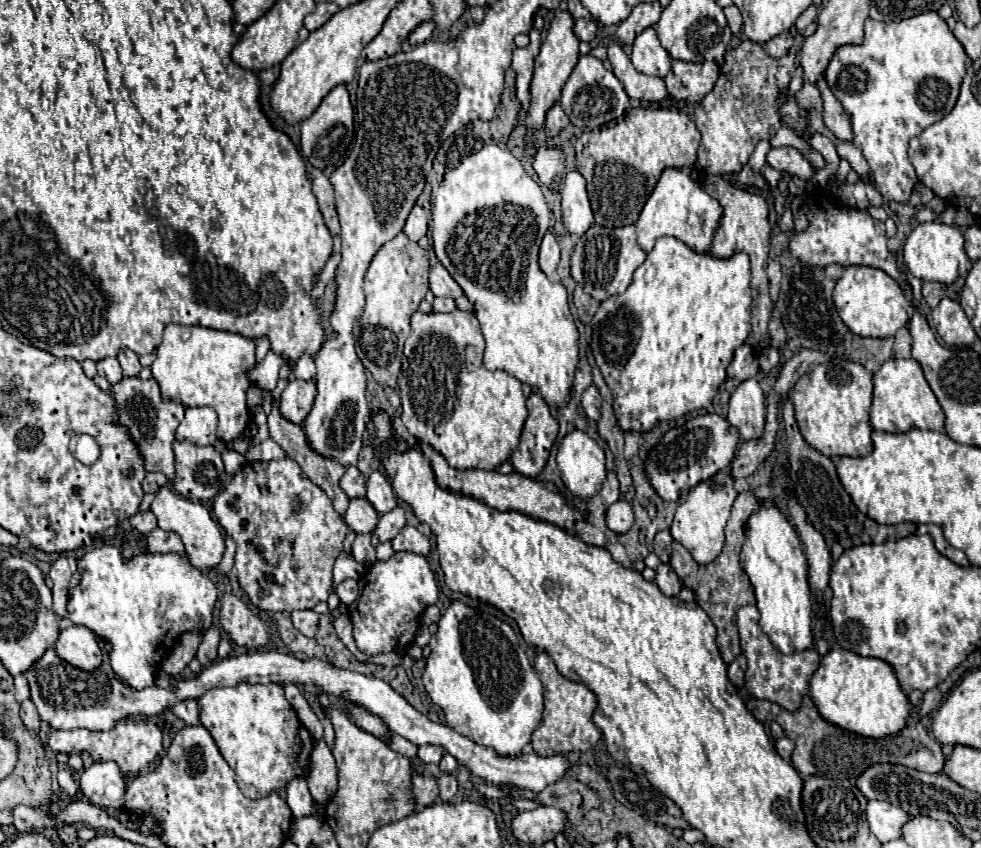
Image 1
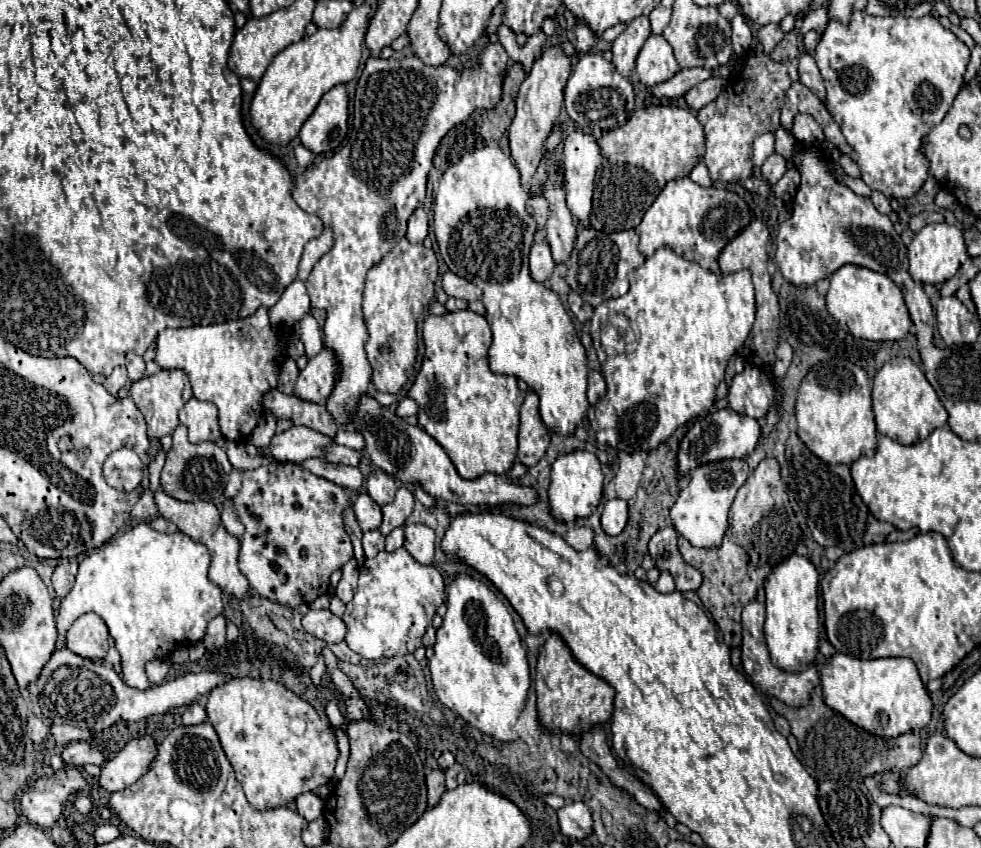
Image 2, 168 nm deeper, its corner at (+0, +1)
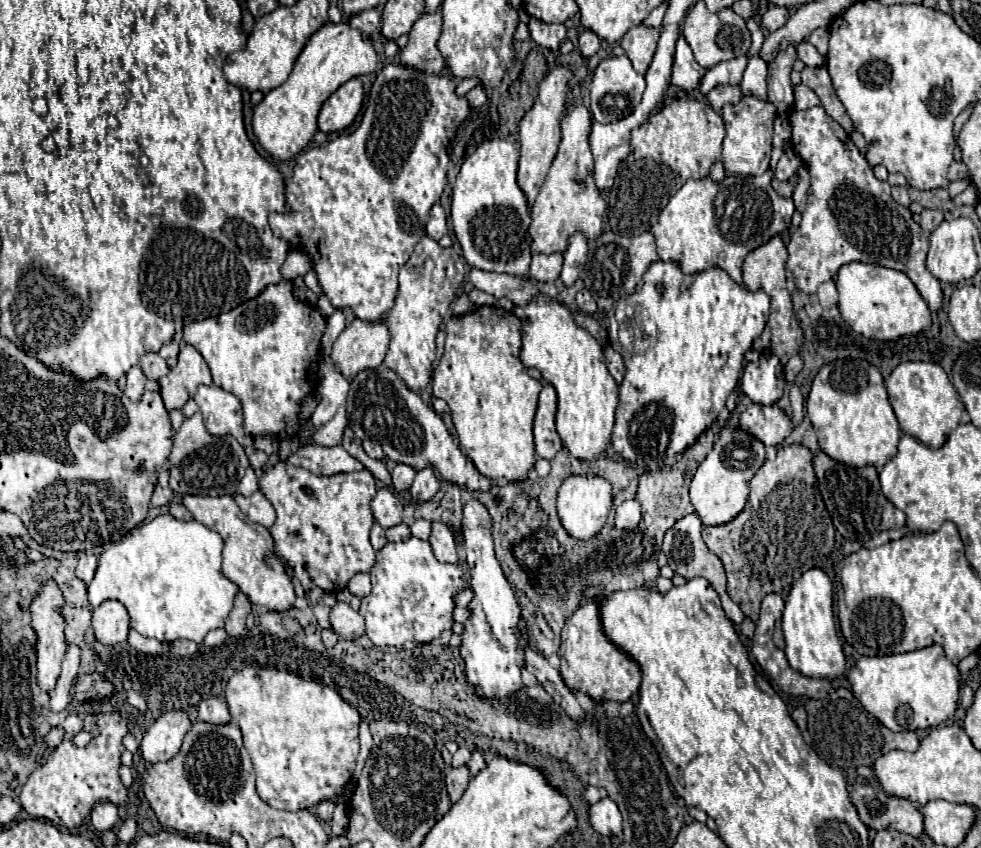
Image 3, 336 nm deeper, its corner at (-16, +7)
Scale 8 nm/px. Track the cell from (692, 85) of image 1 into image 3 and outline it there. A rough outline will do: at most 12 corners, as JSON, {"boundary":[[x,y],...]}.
{"boundary":[[716,86],[706,98],[720,114],[722,106],[738,104],[738,86]]}

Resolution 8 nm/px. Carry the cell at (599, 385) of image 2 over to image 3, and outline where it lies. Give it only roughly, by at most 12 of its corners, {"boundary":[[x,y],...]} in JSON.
{"boundary":[[612,346],[604,348],[604,358],[612,378],[624,378],[622,356]]}

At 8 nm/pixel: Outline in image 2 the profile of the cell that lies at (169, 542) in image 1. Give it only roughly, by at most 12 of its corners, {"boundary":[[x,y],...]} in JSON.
{"boundary":[[162,516],[150,520],[150,526],[158,532],[174,534],[176,524],[164,520]]}

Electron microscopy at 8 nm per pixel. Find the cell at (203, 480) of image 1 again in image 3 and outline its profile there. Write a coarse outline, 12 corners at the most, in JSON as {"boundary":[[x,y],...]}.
{"boundary":[[202,414],[172,434],[170,488],[236,496],[250,466]]}

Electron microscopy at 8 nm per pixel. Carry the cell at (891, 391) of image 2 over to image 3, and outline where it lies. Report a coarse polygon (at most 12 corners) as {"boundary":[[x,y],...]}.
{"boundary":[[936,362],[885,387],[902,432],[940,448],[964,404]]}

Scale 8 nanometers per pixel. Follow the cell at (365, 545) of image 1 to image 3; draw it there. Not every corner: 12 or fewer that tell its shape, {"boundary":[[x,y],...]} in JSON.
{"boundary":[[398,524],[386,530],[388,542],[410,538],[410,528]]}

